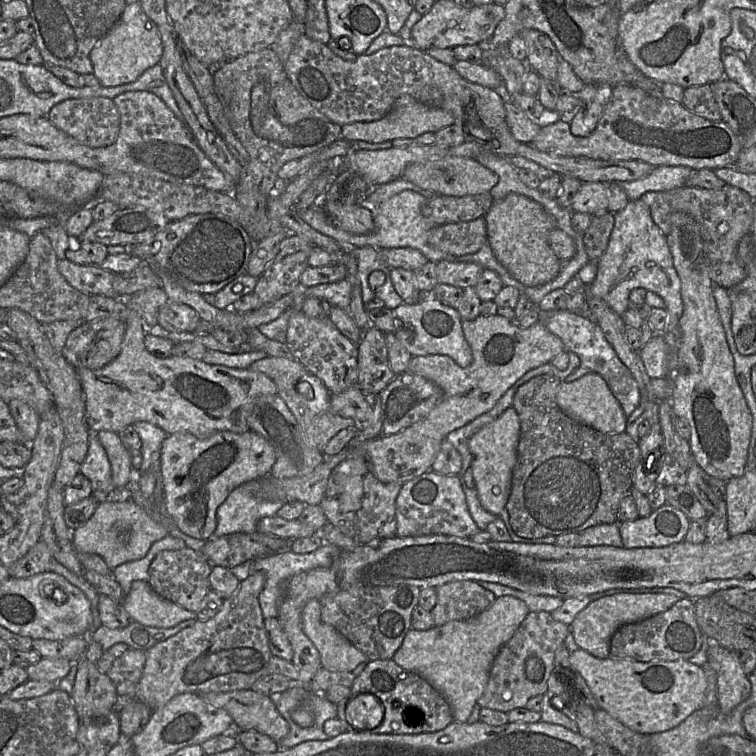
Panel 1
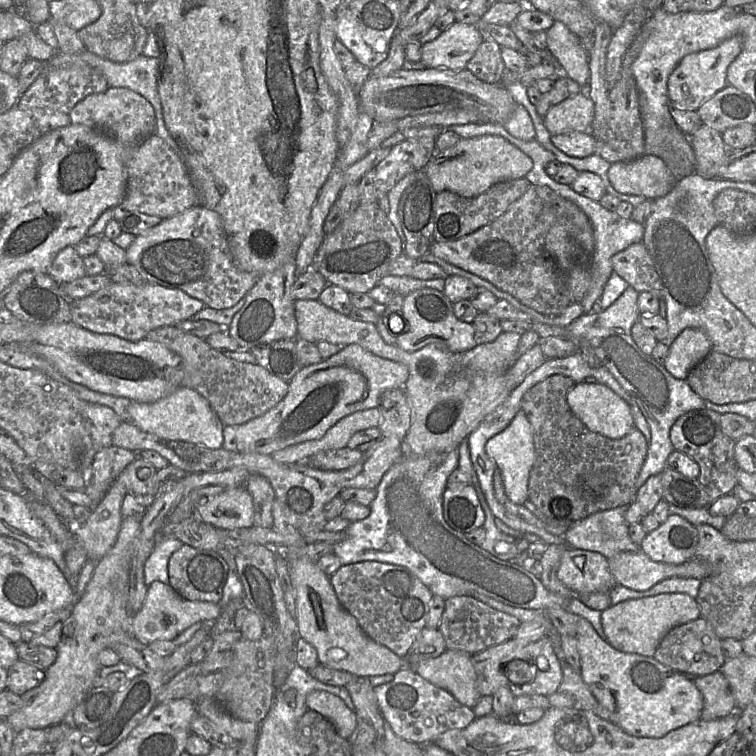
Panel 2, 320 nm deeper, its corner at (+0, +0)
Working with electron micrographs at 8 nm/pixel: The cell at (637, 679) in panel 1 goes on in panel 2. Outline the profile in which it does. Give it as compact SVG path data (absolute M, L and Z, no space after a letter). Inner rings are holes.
M578 616L576 639L581 661L579 671L583 681L597 701L610 712L610 721L627 734L635 737L661 738L674 729L700 719L703 708L702 693L694 682L681 672L665 666L654 657L615 649L581 616Z

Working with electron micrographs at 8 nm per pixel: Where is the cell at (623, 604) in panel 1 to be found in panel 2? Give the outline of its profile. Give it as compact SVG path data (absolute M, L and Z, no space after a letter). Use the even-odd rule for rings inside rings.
M661 593L611 605L601 612L601 623L605 639L615 649L653 657L661 639L670 629L696 620L700 616L699 605L688 594Z

